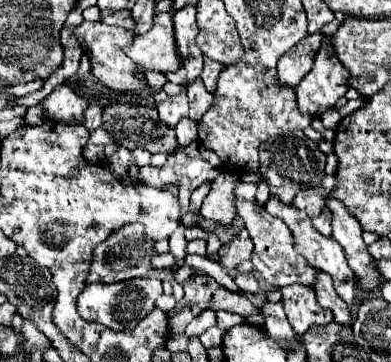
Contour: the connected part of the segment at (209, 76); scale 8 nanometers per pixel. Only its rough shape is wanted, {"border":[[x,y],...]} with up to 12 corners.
{"border":[[205,56],[201,80],[215,92],[215,82],[225,66]]}

